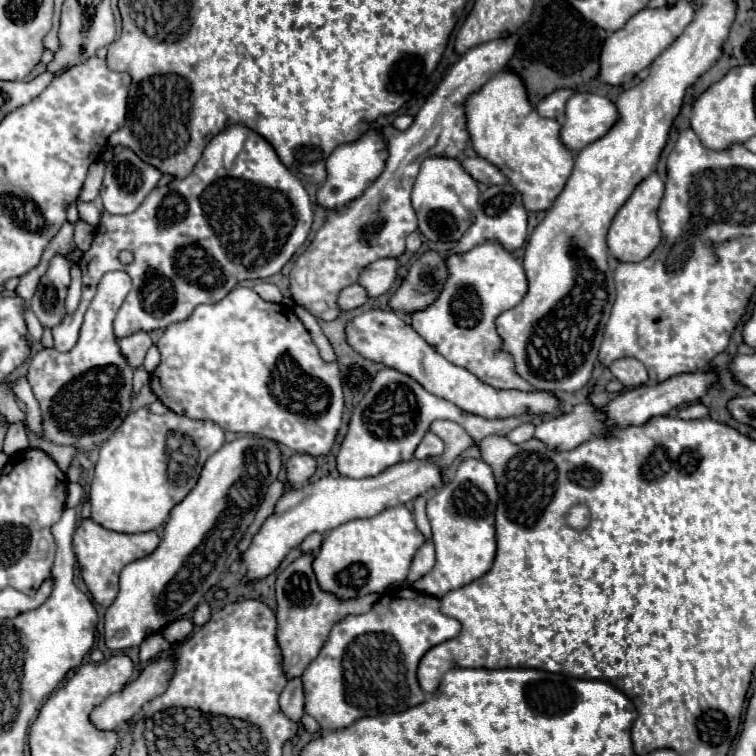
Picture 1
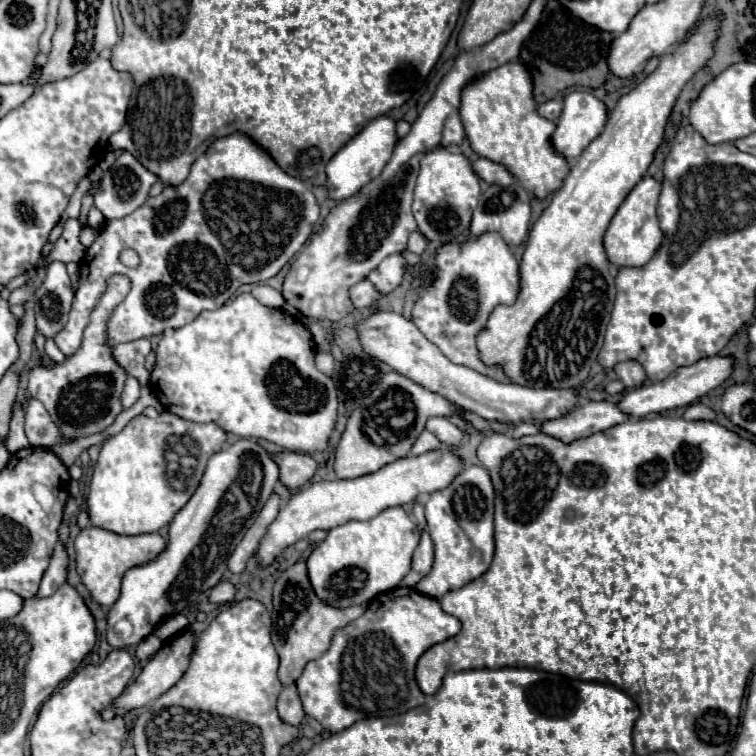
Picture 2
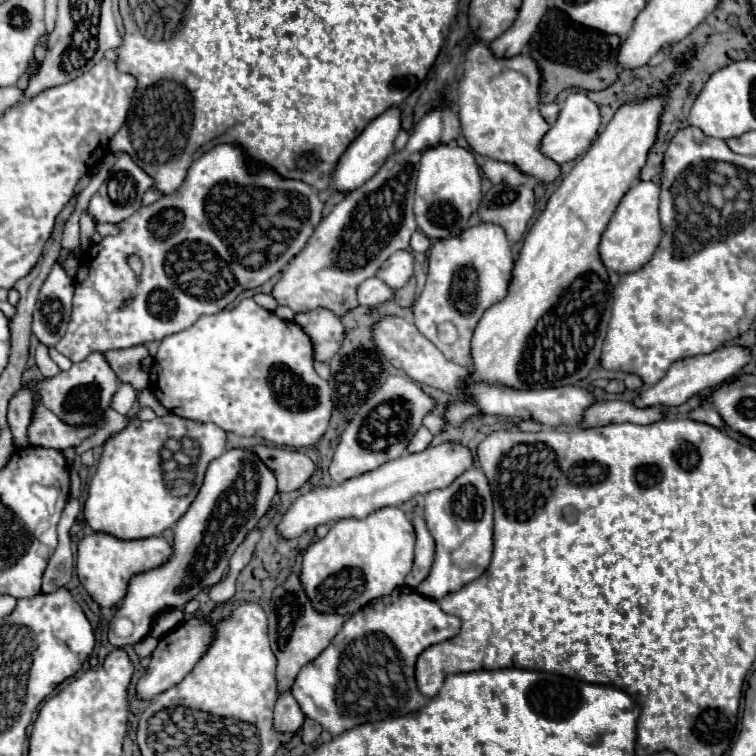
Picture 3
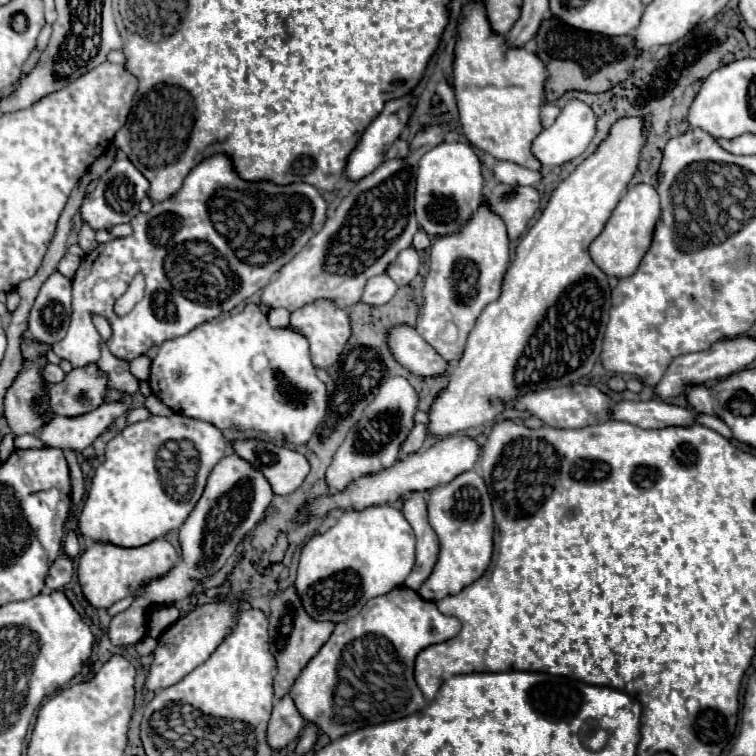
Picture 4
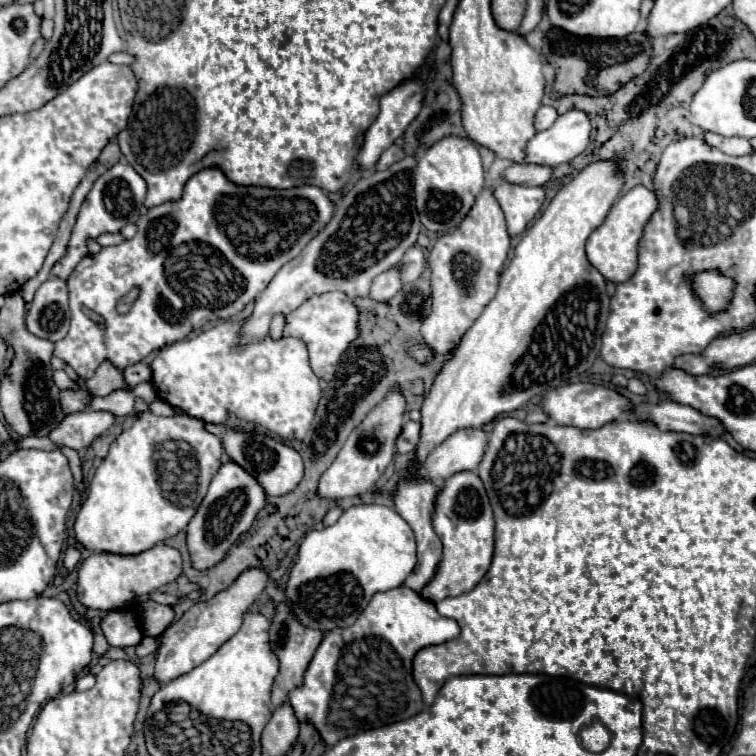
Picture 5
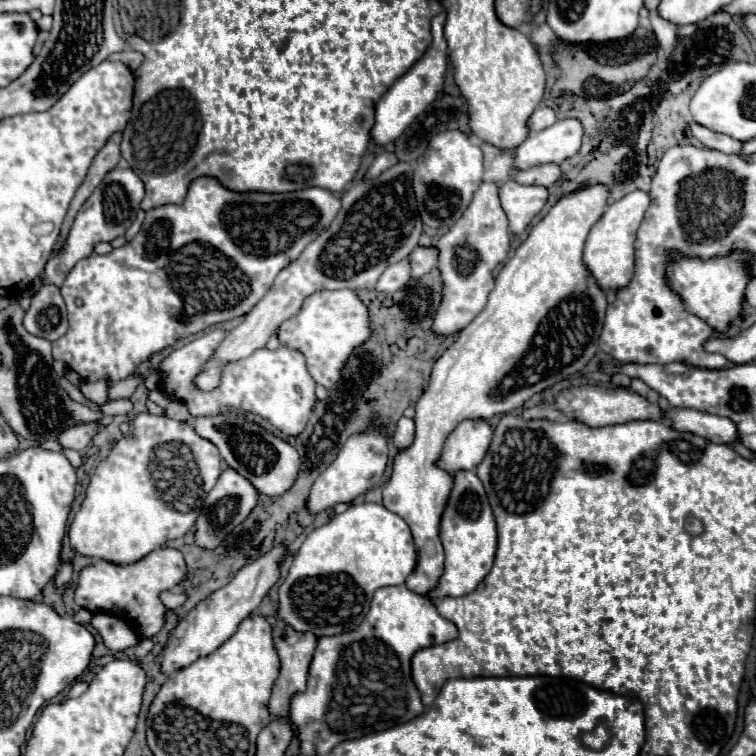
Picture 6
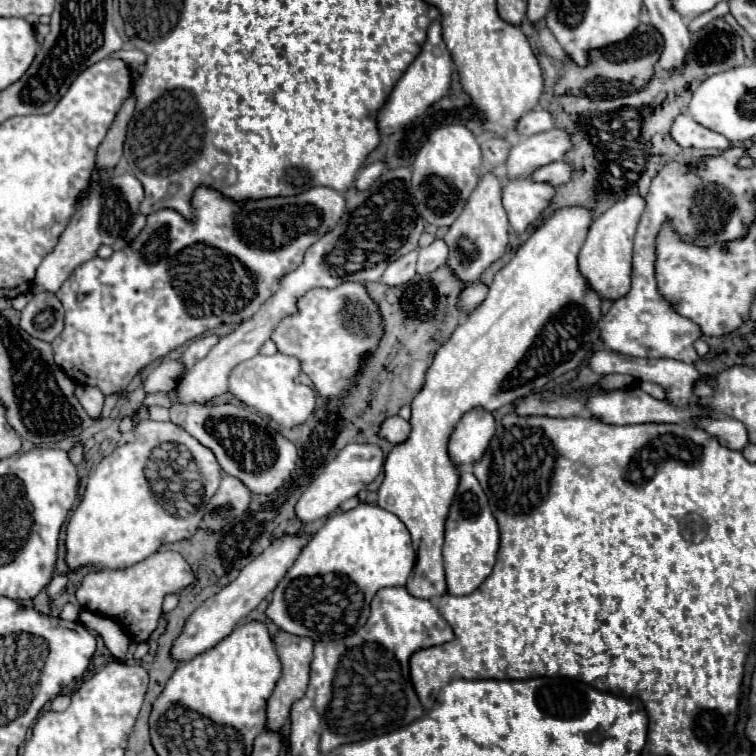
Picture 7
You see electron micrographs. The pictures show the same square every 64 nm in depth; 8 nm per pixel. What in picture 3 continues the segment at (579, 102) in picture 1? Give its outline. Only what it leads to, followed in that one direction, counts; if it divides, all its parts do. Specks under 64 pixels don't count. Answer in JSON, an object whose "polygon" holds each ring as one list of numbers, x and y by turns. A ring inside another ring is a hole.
{"polygon":[[574,92,570,94,564,104,562,104,562,110,560,110,560,116,556,120,556,124,550,128,550,132,544,136,542,140,542,152,556,160,558,164,564,164,564,162,570,162,570,160,576,160,578,156,582,156,588,146,594,142,596,134,598,134,598,128,600,128,600,122,602,122,602,116,600,116,600,108,586,96,586,94,580,94,580,92]]}

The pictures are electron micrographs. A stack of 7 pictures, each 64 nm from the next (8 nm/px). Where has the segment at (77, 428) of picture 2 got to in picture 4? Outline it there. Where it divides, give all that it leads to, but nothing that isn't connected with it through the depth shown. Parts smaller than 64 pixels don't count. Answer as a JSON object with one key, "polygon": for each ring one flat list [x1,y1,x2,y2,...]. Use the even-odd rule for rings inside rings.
{"polygon":[[86,364,72,368,62,382,48,384,48,406,54,414,74,418,102,406,106,392,108,376,98,364]]}

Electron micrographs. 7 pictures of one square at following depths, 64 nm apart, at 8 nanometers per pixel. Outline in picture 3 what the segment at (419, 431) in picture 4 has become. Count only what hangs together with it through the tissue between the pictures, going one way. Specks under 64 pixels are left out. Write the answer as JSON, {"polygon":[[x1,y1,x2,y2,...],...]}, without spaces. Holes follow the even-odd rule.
{"polygon":[[420,428,420,432,416,432,416,436,410,440,410,444,408,444,408,452,422,452,422,450,426,450,428,446,430,446,430,442,432,442,432,432,428,430,428,428]]}

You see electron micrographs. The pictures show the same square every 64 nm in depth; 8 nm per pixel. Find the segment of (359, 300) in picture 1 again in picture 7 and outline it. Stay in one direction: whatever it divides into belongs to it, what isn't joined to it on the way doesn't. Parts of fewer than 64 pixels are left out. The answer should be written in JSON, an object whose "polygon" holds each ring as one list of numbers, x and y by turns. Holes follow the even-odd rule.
{"polygon":[[410,252,408,256,402,256,400,260,394,260,388,264,386,272,382,274,382,282,386,286,402,286,408,280,416,276,416,252]]}

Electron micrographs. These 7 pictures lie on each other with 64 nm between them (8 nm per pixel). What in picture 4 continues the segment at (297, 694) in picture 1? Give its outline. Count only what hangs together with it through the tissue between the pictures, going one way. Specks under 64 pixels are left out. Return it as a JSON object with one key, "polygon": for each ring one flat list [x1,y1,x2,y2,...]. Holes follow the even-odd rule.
{"polygon":[[286,694,284,698,280,698,274,704,272,718,270,718,270,724,268,724,268,744,274,750,280,750,288,742,296,740,302,728,304,728,304,718,300,716,292,698]]}

